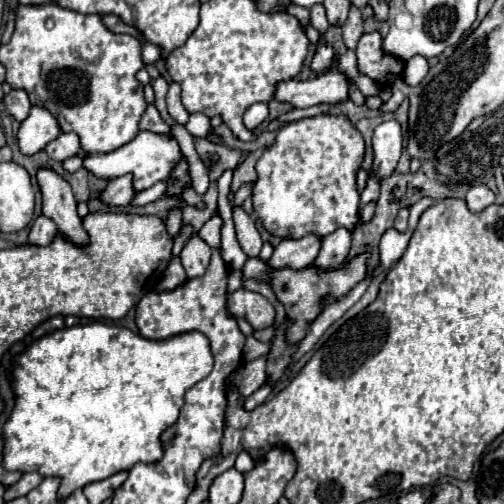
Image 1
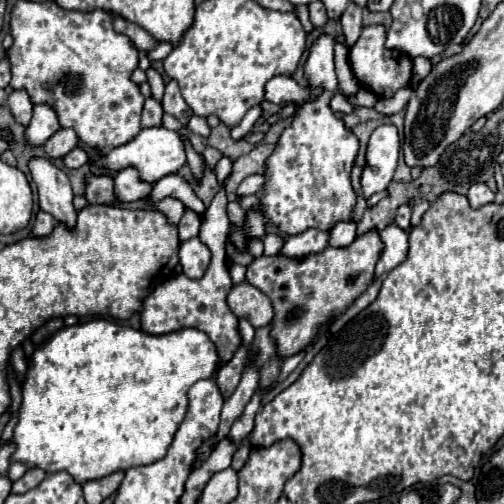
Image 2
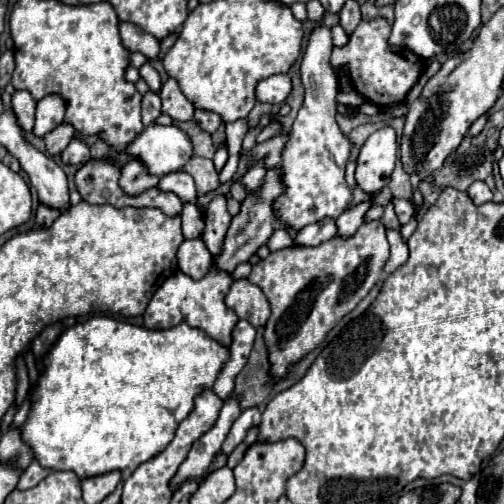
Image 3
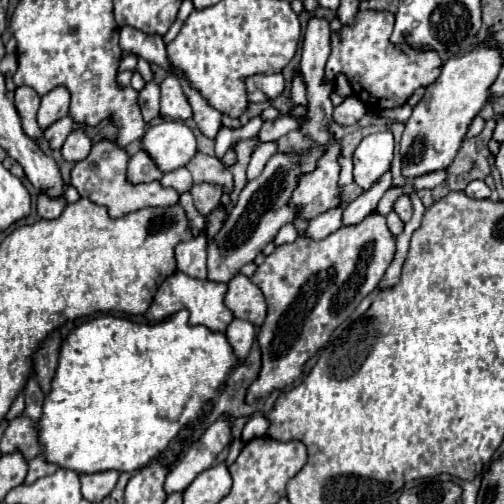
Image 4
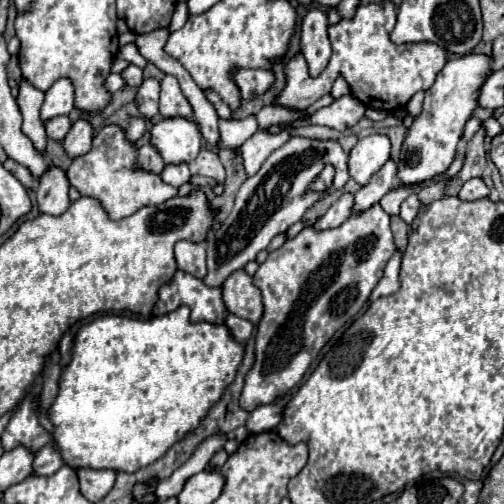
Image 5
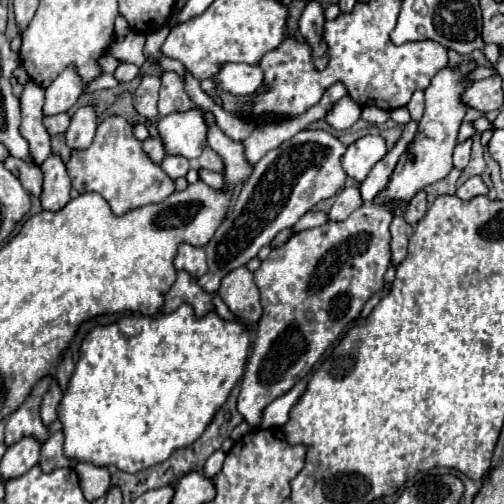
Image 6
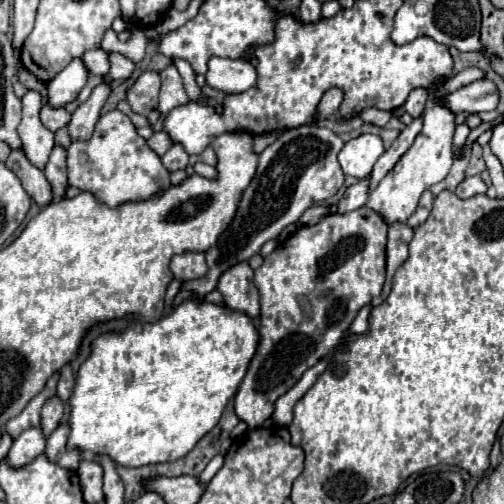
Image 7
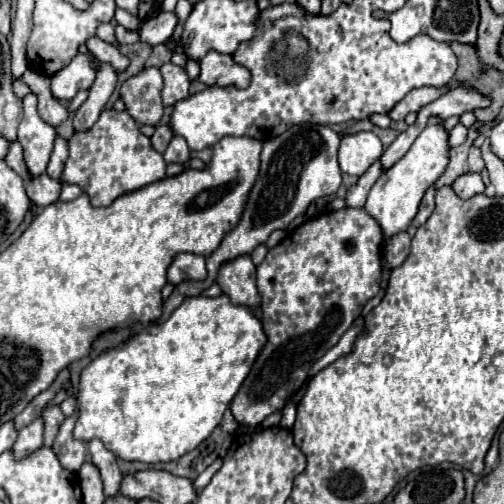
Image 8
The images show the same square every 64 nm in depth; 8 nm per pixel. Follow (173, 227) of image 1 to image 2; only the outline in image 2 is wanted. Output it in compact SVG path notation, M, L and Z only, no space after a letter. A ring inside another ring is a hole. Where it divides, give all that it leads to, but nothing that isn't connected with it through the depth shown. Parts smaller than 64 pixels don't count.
M168 198L168 200L160 200L160 202L156 202L156 206L158 206L158 210L166 216L166 220L170 222L170 224L178 224L180 222L180 218L182 218L182 214L184 214L184 204L180 204L180 200L172 200L172 198Z

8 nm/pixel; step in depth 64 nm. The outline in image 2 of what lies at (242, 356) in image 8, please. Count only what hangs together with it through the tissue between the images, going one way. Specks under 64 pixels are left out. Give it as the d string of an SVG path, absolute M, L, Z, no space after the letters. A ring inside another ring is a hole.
M100 318L62 328L28 358L10 462L22 462L28 468L40 468L48 474L64 470L76 484L98 480L118 470L126 472L132 466L152 464L166 456L166 448L188 408L188 388L212 376L216 362L218 352L214 344L196 328L150 336L142 330Z

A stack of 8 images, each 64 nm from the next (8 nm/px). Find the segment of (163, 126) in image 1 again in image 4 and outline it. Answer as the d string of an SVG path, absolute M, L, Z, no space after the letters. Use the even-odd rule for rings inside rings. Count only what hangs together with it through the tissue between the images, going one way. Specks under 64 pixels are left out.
M148 82L144 86L144 90L138 94L138 104L146 124L160 114L160 88L156 82Z

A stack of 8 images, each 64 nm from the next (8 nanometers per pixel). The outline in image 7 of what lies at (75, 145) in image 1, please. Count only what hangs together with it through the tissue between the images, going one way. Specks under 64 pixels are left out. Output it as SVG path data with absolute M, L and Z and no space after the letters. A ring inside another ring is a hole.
M44 102L44 106L42 106L42 112L40 112L40 118L42 118L42 124L48 128L48 130L52 130L52 132L56 132L56 130L60 130L60 128L64 128L68 122L70 122L70 112L66 112L64 108L48 108L48 104Z

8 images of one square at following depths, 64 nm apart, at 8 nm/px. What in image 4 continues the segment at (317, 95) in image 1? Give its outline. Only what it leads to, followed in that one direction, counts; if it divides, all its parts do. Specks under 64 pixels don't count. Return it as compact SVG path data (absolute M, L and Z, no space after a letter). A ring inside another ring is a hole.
M268 74L268 76L250 76L246 80L248 100L250 102L268 102L276 100L284 92L284 76Z

